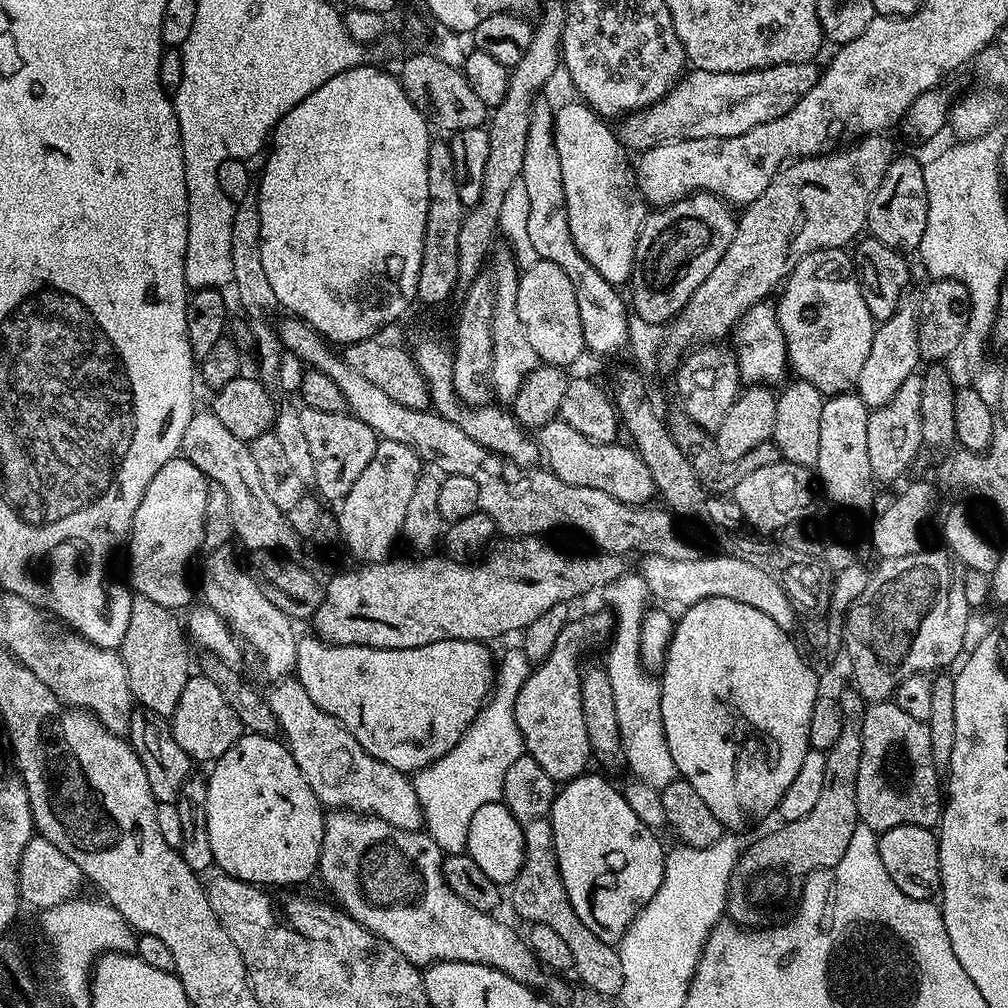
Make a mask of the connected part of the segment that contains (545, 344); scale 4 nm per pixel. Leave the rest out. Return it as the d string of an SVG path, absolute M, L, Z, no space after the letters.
M539 258L533 261L528 269L525 267L520 273L516 295L518 318L522 318L526 338L530 338L530 346L534 346L537 361L567 369L568 364L574 363L586 352L582 314L578 314L578 298L574 298L574 285L559 266L554 266L554 262Z

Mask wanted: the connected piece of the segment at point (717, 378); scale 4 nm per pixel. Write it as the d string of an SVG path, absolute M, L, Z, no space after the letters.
M708 342L703 346L693 347L674 372L676 392L680 395L679 407L698 426L707 430L722 426L722 418L726 418L726 410L734 406L736 397L742 391L740 371L737 370L733 353L727 347L724 349L719 346L719 343Z

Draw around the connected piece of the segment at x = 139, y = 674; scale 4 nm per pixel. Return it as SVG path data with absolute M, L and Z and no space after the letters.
M133 595L130 606L130 622L126 626L126 638L122 638L118 649L122 662L126 666L126 678L133 697L139 707L148 708L165 718L171 717L178 706L178 698L182 698L182 686L186 686L190 675L188 669L188 648L190 640L186 635L185 625L173 609L158 606L158 602L150 602L150 598Z

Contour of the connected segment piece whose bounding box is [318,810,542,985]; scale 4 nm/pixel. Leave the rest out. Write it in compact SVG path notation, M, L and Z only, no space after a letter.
M332 810L325 815L324 833L322 834L322 854L320 855L320 866L318 869L319 879L324 879L326 887L332 891L333 896L339 901L339 907L347 912L353 920L356 920L364 928L369 928L375 936L390 942L390 946L394 946L394 950L398 950L398 954L402 954L402 958L406 958L410 963L417 966L427 966L430 964L440 964L441 962L466 962L467 964L485 964L491 968L497 968L499 972L506 973L510 978L514 978L520 984L531 985L532 979L542 971L541 965L538 963L535 952L526 943L525 937L519 936L512 928L507 928L500 920L495 920L495 915L487 912L479 912L474 906L470 906L466 902L462 902L462 898L458 898L458 894L454 894L454 890L450 890L450 886L444 877L444 852L438 846L438 842L434 842L434 838L429 836L427 831L411 832L410 830L402 830L398 826L390 826L390 822L382 822L382 818L377 816L369 816L353 812L351 810Z

